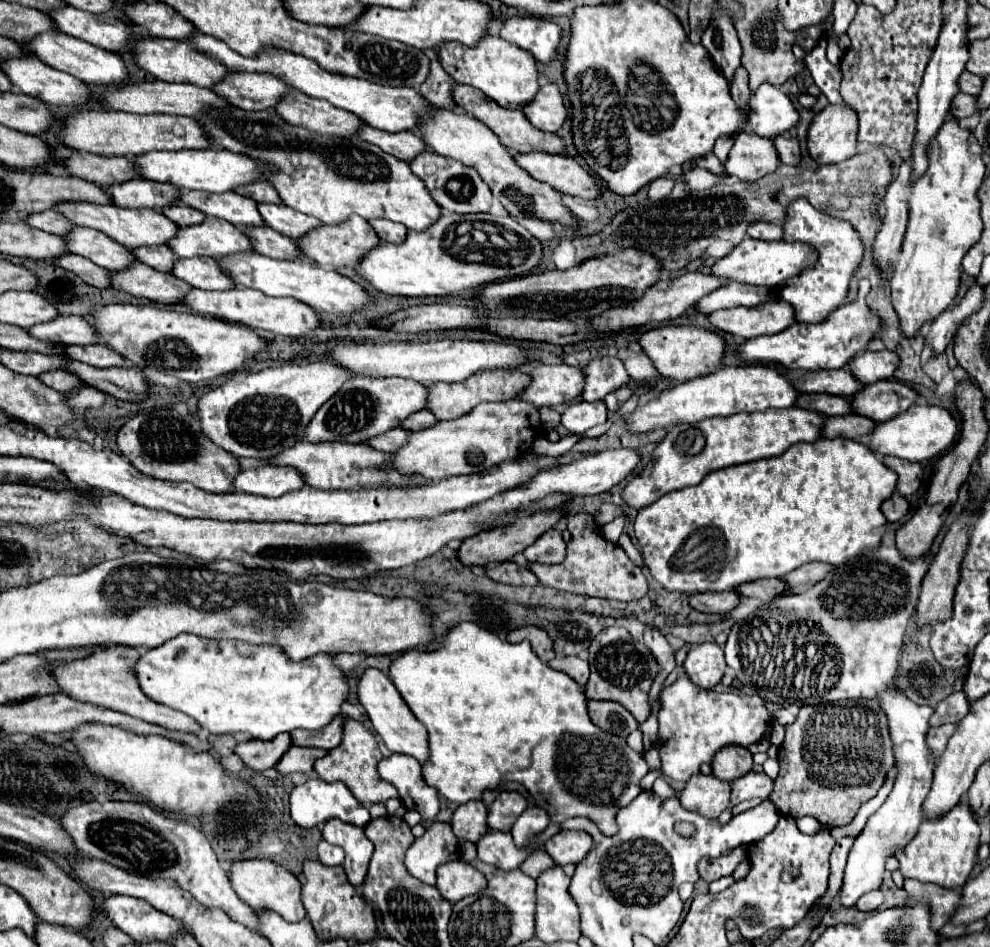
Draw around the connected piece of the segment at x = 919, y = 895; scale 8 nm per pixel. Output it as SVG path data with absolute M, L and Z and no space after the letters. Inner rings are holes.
M906 880L904 890L908 892L908 900L904 902L904 908L914 906L914 904L924 904L930 908L932 916L932 930L940 930L956 910L960 902L960 892L958 890L946 890L936 884L922 884L916 880Z

